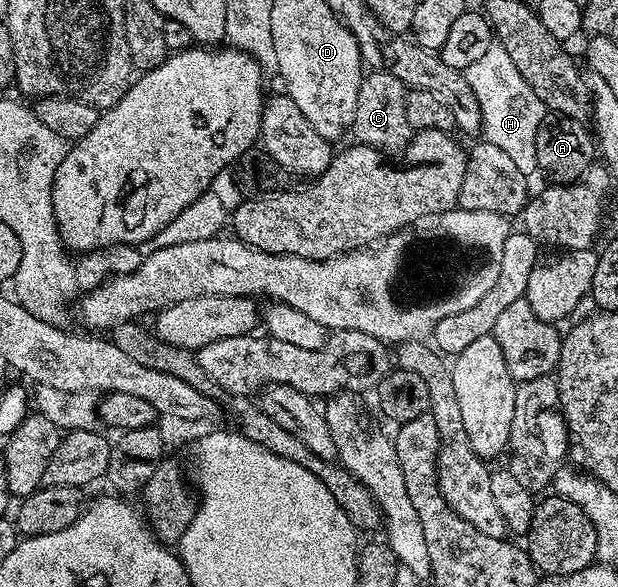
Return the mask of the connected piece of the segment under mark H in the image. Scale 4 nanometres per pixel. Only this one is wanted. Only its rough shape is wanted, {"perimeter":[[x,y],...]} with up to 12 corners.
{"perimeter":[[500,45],[464,72],[485,141],[527,176],[546,105]]}

